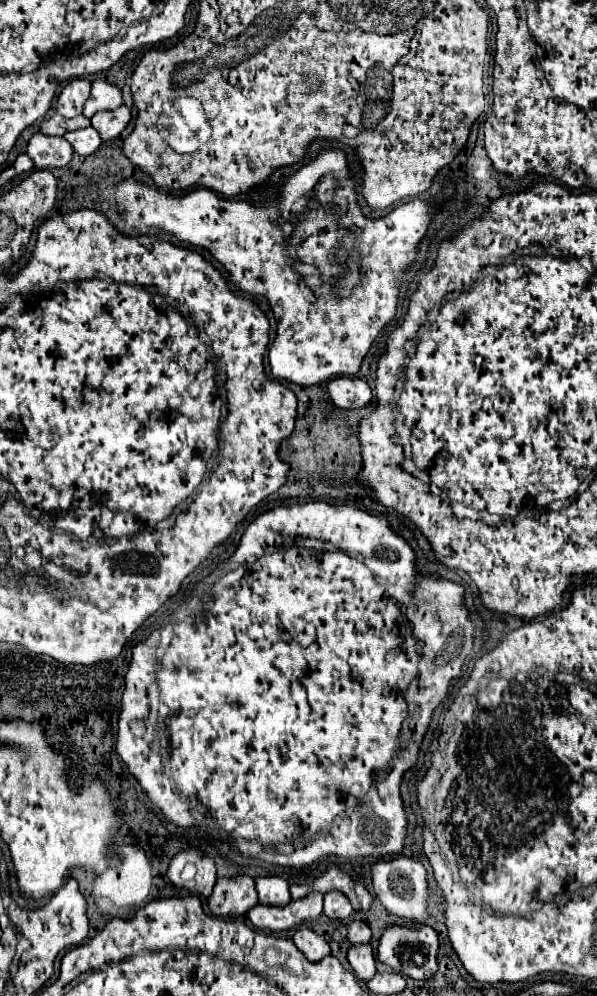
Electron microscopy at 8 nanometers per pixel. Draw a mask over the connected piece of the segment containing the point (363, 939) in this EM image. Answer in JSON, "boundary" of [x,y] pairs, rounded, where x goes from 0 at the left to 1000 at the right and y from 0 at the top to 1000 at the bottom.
{"boundary":[[[588,925],[581,943],[588,945],[588,949],[611,949],[621,945],[621,935],[608,925]]]}

